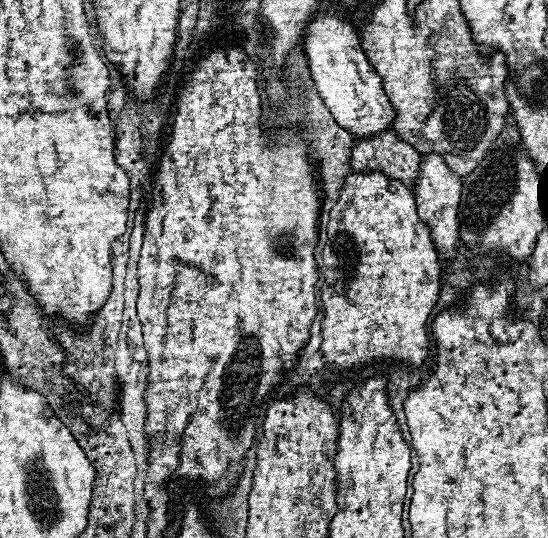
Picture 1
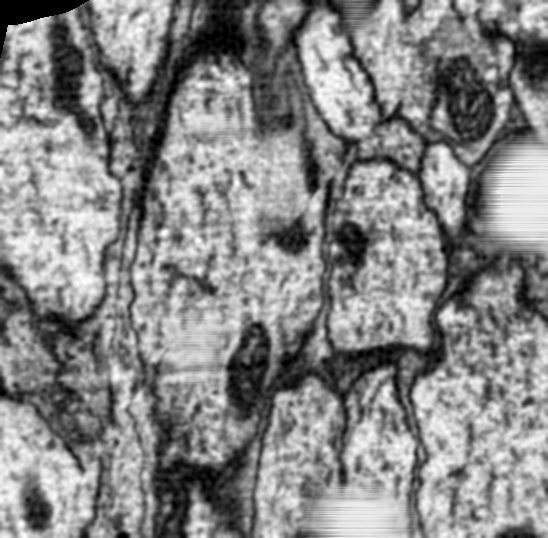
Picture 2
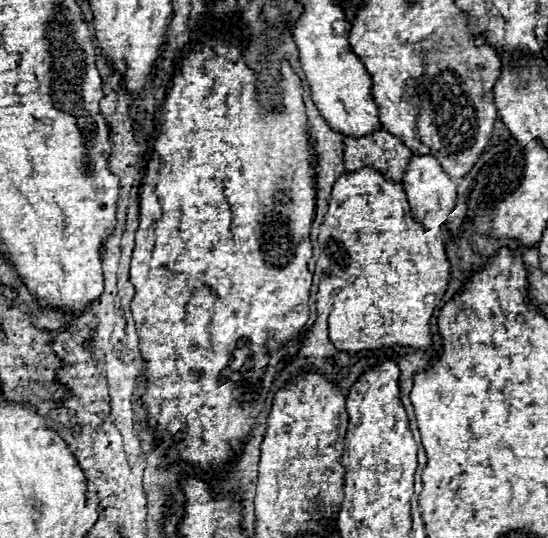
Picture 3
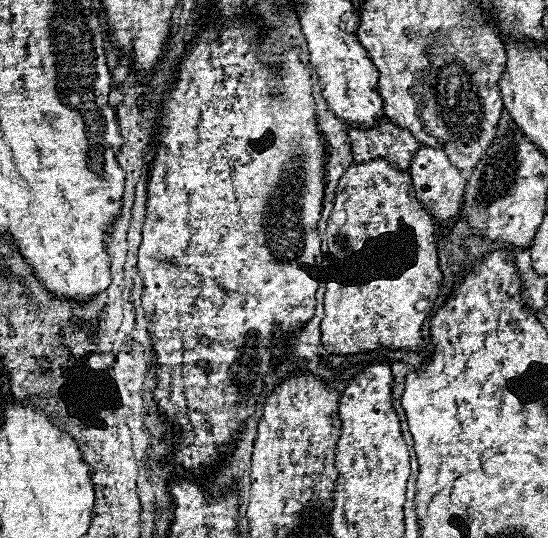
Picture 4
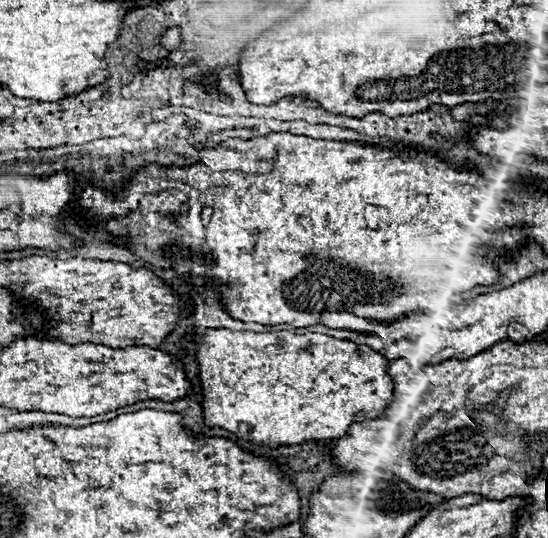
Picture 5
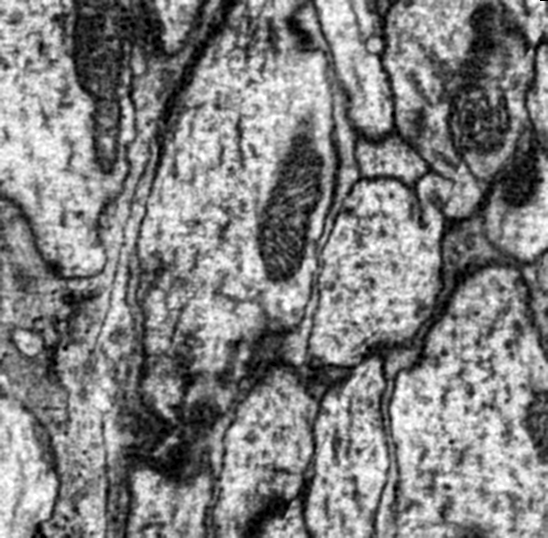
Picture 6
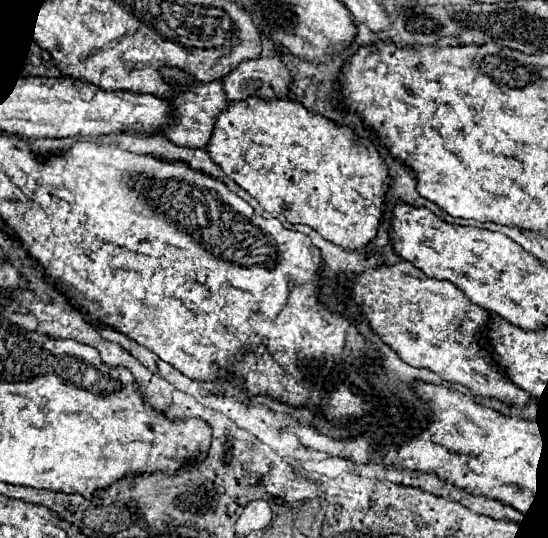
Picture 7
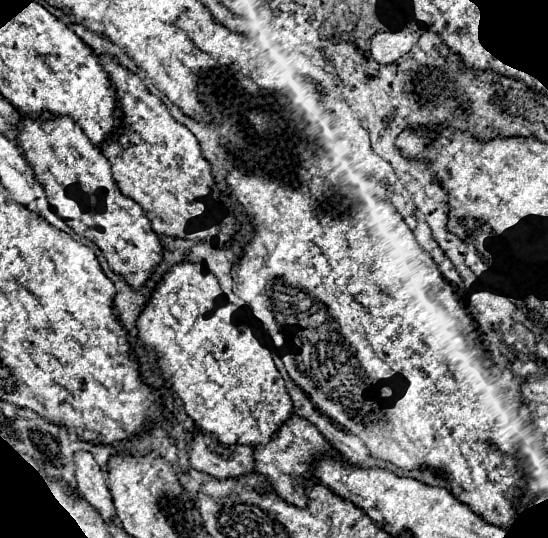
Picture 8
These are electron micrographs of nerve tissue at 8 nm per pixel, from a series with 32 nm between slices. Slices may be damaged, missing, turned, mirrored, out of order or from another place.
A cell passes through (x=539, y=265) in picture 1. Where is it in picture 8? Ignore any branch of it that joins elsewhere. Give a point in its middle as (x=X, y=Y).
(x=89, y=485)

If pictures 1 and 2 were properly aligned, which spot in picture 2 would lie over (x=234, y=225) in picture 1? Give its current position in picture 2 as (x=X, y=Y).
(x=228, y=234)

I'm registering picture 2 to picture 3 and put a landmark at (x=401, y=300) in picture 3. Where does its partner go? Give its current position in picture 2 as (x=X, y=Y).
(x=399, y=297)

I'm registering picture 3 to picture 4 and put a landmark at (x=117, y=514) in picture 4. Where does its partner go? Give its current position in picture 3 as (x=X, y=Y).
(x=125, y=508)

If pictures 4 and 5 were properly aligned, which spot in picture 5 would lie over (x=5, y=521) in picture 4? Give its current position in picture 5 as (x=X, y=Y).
(x=26, y=12)

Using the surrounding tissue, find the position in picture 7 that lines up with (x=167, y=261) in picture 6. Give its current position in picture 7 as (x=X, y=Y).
(x=223, y=359)

